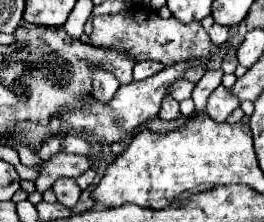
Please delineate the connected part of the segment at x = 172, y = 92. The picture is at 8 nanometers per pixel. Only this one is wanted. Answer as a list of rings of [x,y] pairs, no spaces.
[[[179,80],[179,82],[171,84],[171,88],[167,88],[167,94],[169,94],[169,96],[173,96],[177,102],[181,102],[181,100],[185,100],[185,98],[189,98],[189,96],[191,96],[193,86],[195,86],[193,82]]]

